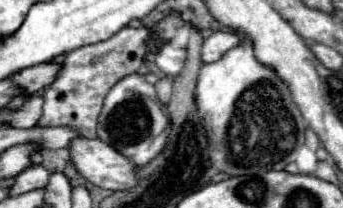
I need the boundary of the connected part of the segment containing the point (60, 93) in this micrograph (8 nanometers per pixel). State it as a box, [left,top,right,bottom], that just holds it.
[37,26,151,138]

